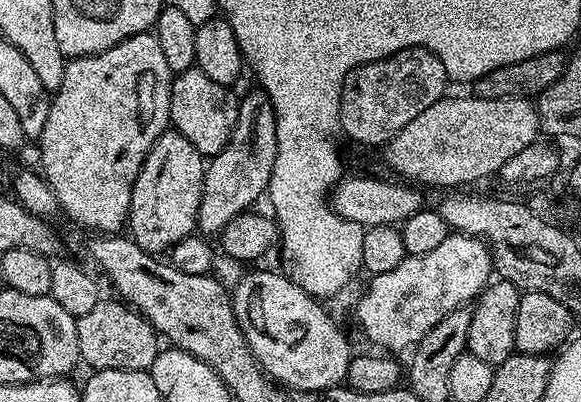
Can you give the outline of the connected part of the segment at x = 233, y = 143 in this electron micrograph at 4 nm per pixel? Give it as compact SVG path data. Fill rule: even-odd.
M261 90L241 97L236 130L220 154L209 157L202 179L202 197L198 211L197 231L207 238L217 237L242 212L267 195L272 166L276 166L276 114L270 95Z

